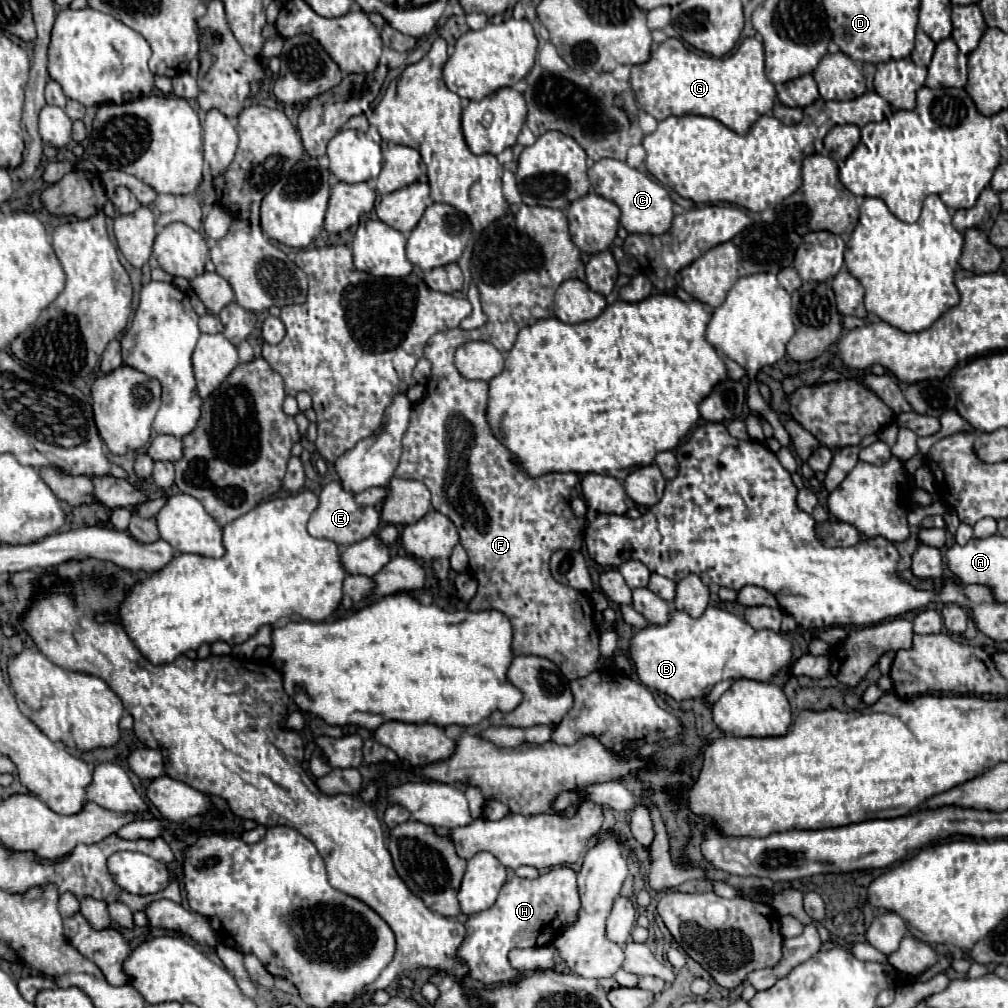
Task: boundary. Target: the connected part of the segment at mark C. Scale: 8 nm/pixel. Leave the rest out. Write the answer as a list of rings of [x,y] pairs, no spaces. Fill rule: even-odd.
[[[603,158],[599,162],[595,162],[589,168],[589,182],[593,186],[593,190],[615,202],[621,208],[621,226],[627,232],[637,232],[637,234],[665,234],[671,228],[673,222],[673,200],[669,196],[669,192],[655,182],[653,178],[649,178],[647,174],[629,168],[625,162],[615,160],[615,158]]]

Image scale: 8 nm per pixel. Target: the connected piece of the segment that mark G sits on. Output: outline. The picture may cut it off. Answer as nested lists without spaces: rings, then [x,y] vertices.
[[[667,38],[663,44],[657,46],[657,50],[651,52],[649,62],[631,68],[631,88],[635,92],[637,102],[655,120],[665,120],[669,116],[683,116],[683,114],[701,114],[719,120],[737,134],[747,134],[749,128],[759,120],[759,116],[769,114],[773,110],[777,96],[775,86],[765,76],[765,50],[757,38],[745,38],[733,54],[723,58],[691,52],[683,46],[681,40]]]

